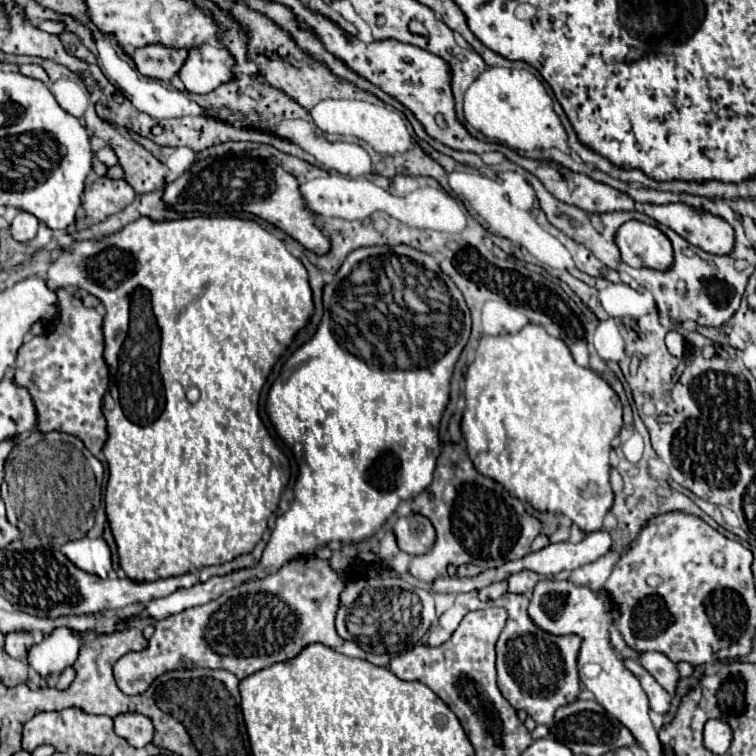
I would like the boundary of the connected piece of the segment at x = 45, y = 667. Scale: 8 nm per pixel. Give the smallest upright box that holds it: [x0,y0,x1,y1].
[27,627,83,677]

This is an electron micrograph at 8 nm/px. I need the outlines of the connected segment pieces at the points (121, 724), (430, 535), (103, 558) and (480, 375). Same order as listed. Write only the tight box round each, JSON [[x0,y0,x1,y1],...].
[[115,713,153,747],[393,515,435,555],[61,535,111,579],[461,323,623,533]]

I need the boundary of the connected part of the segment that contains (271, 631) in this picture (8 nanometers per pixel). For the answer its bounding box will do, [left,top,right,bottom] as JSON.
[113,557,347,695]

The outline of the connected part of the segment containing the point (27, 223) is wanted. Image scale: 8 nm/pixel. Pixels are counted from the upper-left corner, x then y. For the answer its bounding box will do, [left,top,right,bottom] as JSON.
[11,211,39,243]

